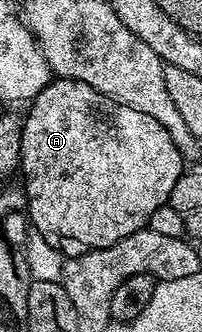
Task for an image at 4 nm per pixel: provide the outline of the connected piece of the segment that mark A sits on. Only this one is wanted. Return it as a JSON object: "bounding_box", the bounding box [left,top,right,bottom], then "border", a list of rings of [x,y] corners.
{"bounding_box":[20,77,184,257],"border":[[[57,77],[51,78],[50,84],[29,104],[28,110],[30,112],[22,119],[20,179],[22,175],[23,181],[21,180],[21,182],[24,184],[26,193],[26,211],[28,216],[30,215],[30,223],[34,226],[33,230],[40,237],[44,237],[44,241],[48,241],[48,245],[52,245],[52,249],[61,251],[63,256],[69,257],[82,255],[85,251],[95,251],[97,247],[116,245],[116,241],[143,230],[152,217],[152,213],[156,212],[156,209],[160,209],[161,206],[169,204],[172,189],[175,188],[176,181],[180,181],[184,170],[184,164],[182,164],[184,156],[182,150],[172,141],[172,137],[168,137],[168,129],[164,129],[164,125],[160,125],[160,121],[156,121],[156,117],[148,117],[148,113],[140,113],[140,109],[132,109],[128,105],[104,97],[104,93],[92,89],[92,85],[84,85],[84,81],[72,81]]]}

